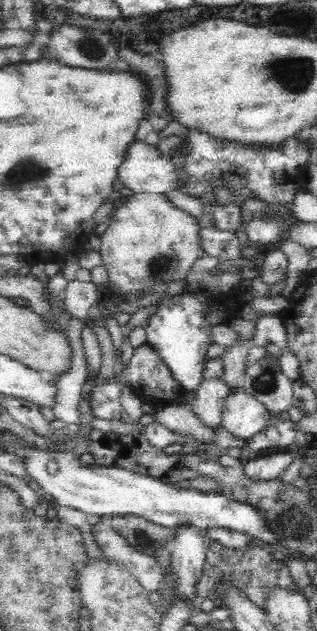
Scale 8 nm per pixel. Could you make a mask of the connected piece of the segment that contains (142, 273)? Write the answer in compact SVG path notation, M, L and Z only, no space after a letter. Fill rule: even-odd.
M135 193L117 203L109 220L101 227L102 265L107 270L109 290L124 300L135 292L158 283L184 278L194 261L201 256L196 232L197 218L172 206L162 194Z

